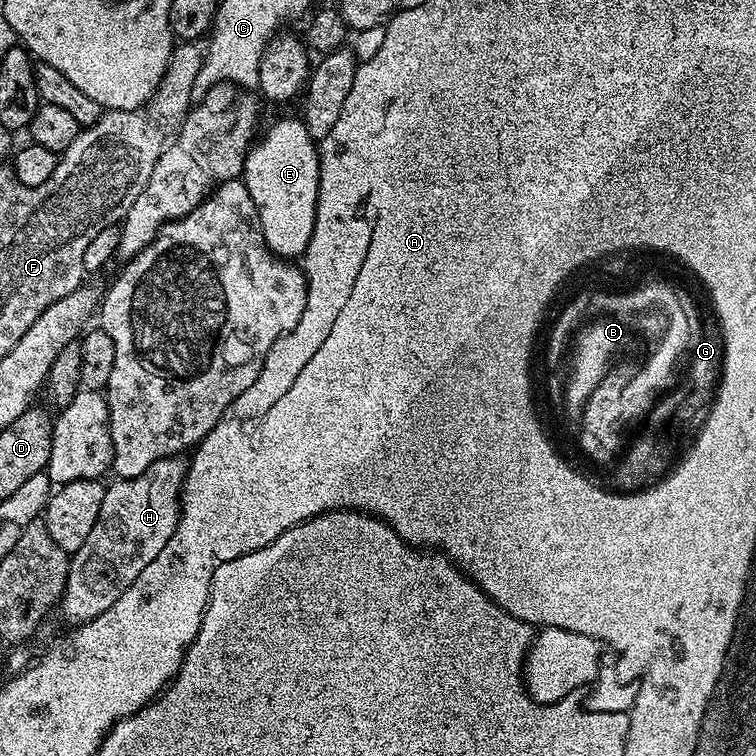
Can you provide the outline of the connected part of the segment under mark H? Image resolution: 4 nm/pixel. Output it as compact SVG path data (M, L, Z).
M179 455L167 456L142 470L138 478L116 478L105 487L98 519L90 534L86 534L86 542L71 553L68 562L68 577L58 612L69 620L69 625L85 624L98 618L102 610L110 610L126 594L130 582L162 554L162 546L170 542L180 517L180 491L188 473L187 463L180 459Z

